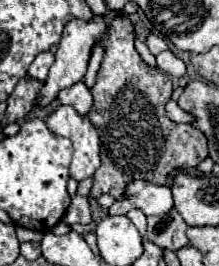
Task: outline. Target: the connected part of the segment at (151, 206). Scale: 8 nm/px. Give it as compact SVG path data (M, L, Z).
M132 179L126 183L126 195L108 209L108 215L126 215L130 209L140 209L144 215L164 215L172 209L170 187Z

